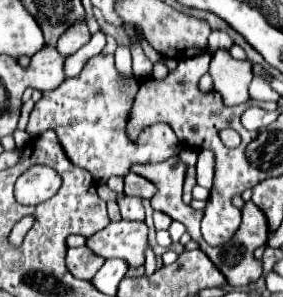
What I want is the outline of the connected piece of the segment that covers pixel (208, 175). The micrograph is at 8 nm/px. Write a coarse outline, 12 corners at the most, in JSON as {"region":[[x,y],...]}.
{"region":[[199,151],[197,184],[211,189],[215,153]]}

